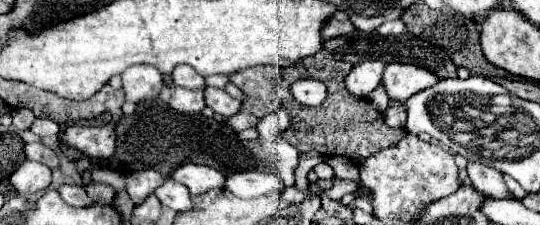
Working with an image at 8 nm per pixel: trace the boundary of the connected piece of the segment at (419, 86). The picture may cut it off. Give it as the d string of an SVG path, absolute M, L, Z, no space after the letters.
M387 64L383 74L383 86L389 98L395 98L399 102L405 102L415 92L427 90L437 82L439 82L439 76L415 64Z

